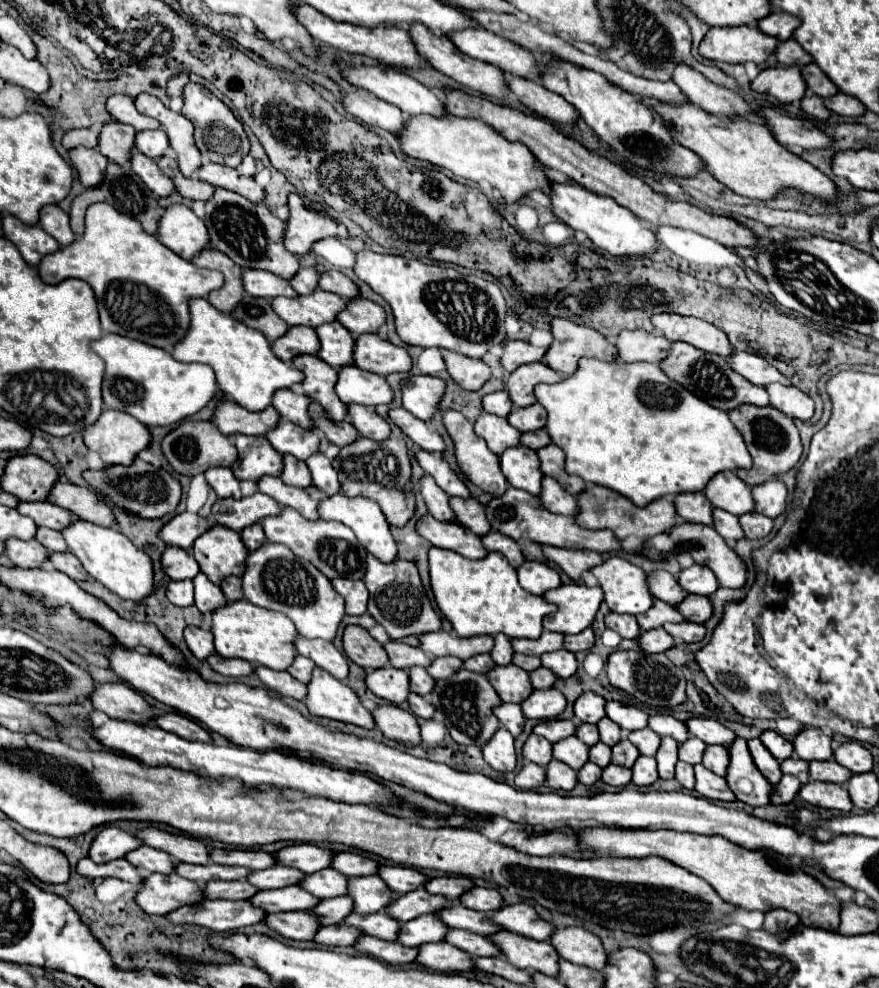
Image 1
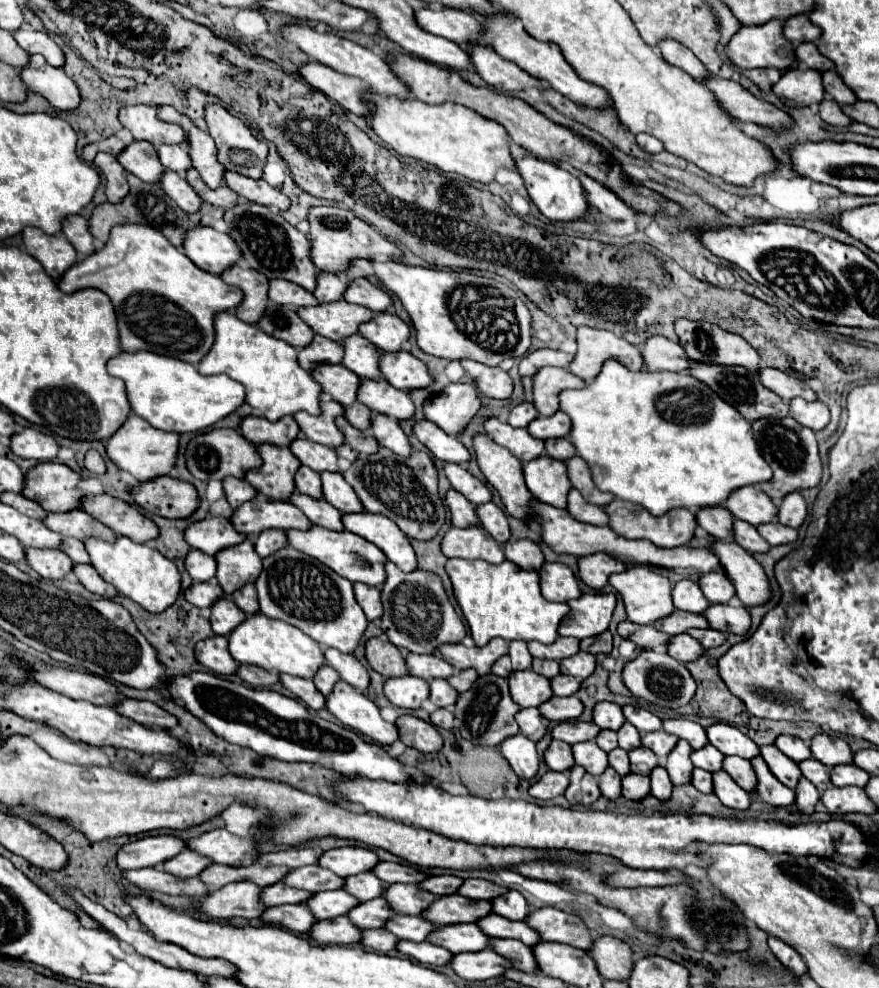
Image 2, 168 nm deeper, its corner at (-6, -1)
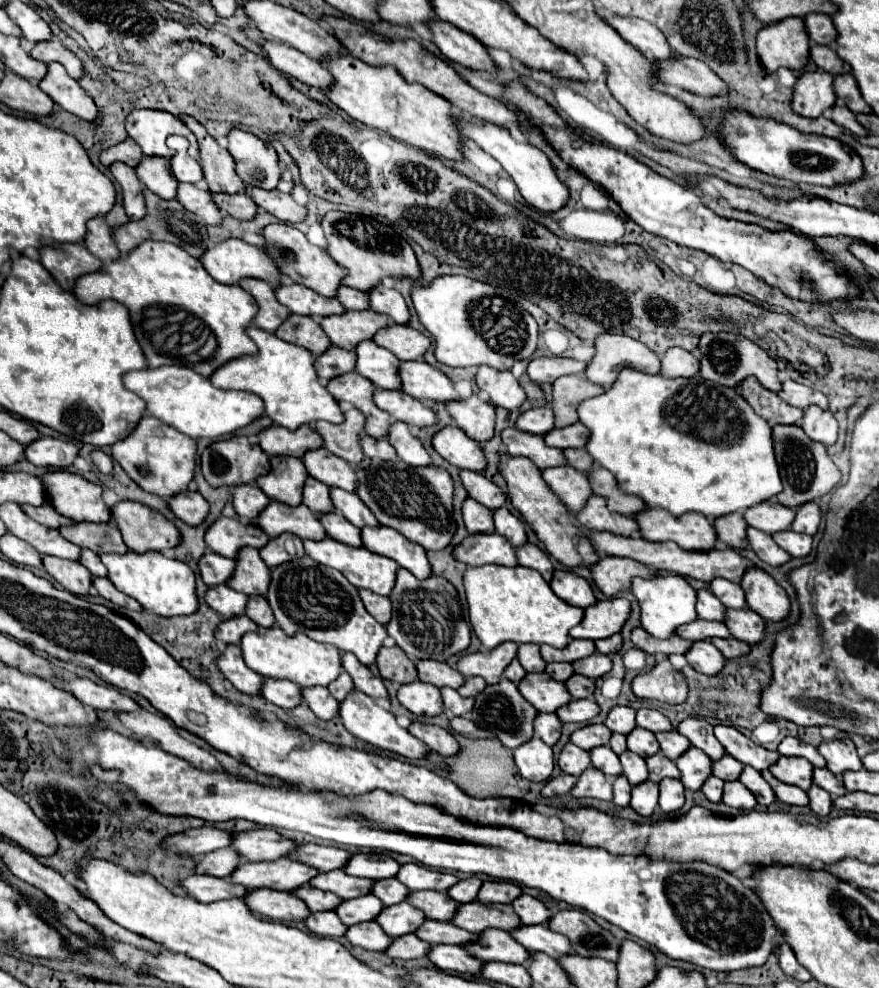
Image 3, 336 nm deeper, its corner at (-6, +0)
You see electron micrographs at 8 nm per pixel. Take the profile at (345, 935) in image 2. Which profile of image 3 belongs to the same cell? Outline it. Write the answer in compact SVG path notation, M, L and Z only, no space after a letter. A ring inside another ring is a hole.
M373 921L373 923L359 923L347 929L345 937L351 941L351 945L357 945L365 951L387 951L393 943L391 937Z

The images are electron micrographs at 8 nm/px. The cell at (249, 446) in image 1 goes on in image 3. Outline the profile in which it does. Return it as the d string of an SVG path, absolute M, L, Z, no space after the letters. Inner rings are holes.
M271 457L271 471L257 479L263 493L285 505L297 507L303 499L303 485L309 477L305 465L297 457Z

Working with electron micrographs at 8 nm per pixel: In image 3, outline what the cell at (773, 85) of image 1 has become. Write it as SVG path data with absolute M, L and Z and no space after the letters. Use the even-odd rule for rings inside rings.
M803 73L795 85L793 95L793 111L817 119L823 115L825 109L831 109L837 101L837 95L833 91L833 75L829 73Z

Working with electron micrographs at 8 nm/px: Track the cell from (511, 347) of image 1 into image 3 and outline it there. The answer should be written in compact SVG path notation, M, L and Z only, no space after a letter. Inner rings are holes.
M541 357L541 359L533 359L529 363L529 377L535 383L553 383L557 377L563 375L579 375L583 373L587 367L587 363L575 361L575 359L567 359L567 357Z

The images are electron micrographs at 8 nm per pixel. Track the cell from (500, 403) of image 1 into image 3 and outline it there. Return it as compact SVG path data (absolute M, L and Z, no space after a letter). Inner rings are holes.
M539 407L539 409L529 409L525 411L519 419L517 419L517 427L521 431L527 433L535 433L535 435L545 435L551 429L555 429L555 421L553 421L553 411L551 407Z

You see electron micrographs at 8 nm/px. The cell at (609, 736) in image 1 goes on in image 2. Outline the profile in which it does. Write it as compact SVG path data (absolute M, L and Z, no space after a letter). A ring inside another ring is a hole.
M625 722L621 726L621 730L617 730L617 736L619 736L619 748L623 748L623 750L633 750L633 748L641 746L639 730L633 728L629 722Z

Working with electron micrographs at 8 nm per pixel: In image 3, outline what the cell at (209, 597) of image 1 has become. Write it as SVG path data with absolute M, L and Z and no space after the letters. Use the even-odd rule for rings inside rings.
M247 615L243 617L233 617L233 619L225 619L217 631L215 631L215 637L217 641L225 643L225 645L239 645L241 643L241 637L249 631L257 631L259 625L255 625Z

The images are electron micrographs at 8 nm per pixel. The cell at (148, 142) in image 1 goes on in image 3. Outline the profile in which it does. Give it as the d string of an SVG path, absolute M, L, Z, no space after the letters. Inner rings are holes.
M175 155L171 159L171 167L173 167L173 175L177 177L179 183L199 183L199 181L203 181L201 165L195 159L191 159L189 155Z

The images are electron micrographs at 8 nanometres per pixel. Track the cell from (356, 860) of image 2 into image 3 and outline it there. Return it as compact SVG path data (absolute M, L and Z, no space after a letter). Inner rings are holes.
M357 853L345 865L345 873L369 879L397 877L397 869L401 865L389 853Z

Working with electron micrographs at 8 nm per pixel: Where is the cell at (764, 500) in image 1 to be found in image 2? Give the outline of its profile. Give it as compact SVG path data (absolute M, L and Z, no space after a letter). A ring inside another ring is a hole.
M799 492L787 494L777 506L777 522L791 526L791 528L799 528L805 520L805 514L807 514L807 506Z

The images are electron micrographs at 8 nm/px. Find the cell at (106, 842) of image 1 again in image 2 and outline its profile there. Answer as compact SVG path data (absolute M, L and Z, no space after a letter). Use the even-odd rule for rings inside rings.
M145 836L135 842L127 842L117 850L117 866L121 870L157 866L183 850L183 840L175 836Z

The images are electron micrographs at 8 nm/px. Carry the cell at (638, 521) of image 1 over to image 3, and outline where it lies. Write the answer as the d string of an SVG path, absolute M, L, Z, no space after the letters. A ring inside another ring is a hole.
M645 509L645 513L635 515L635 521L639 523L641 537L647 541L675 541L681 549L689 551L711 551L717 541L713 523L707 517L701 517L701 513L685 513L681 517L673 517L671 513L665 513L665 509Z

